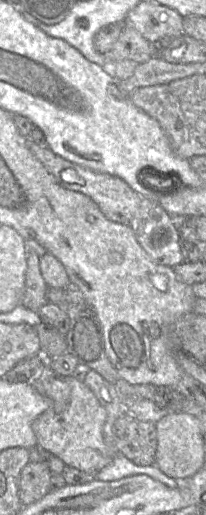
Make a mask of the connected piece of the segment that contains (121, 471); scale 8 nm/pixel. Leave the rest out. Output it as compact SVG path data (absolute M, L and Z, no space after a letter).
M116 454L112 462L96 474L96 479L108 482L133 475L147 475L170 488L180 482L165 475L156 465L137 466L122 454Z

